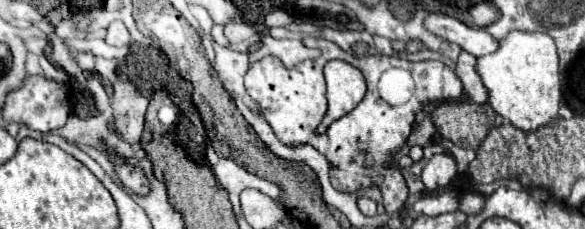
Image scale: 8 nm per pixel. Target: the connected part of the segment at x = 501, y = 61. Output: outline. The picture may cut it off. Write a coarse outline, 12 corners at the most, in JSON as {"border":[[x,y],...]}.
{"border":[[510,31],[476,59],[488,105],[534,131],[558,117],[550,35]]}

